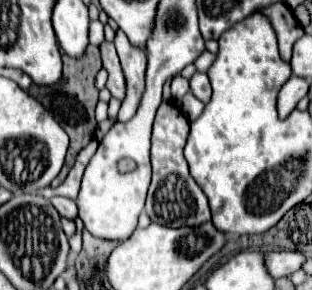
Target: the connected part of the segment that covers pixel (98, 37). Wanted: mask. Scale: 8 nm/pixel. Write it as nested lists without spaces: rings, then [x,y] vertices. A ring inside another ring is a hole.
[[[92,20],[90,22],[90,44],[100,46],[104,40],[104,30],[102,30],[102,22],[100,20]]]

